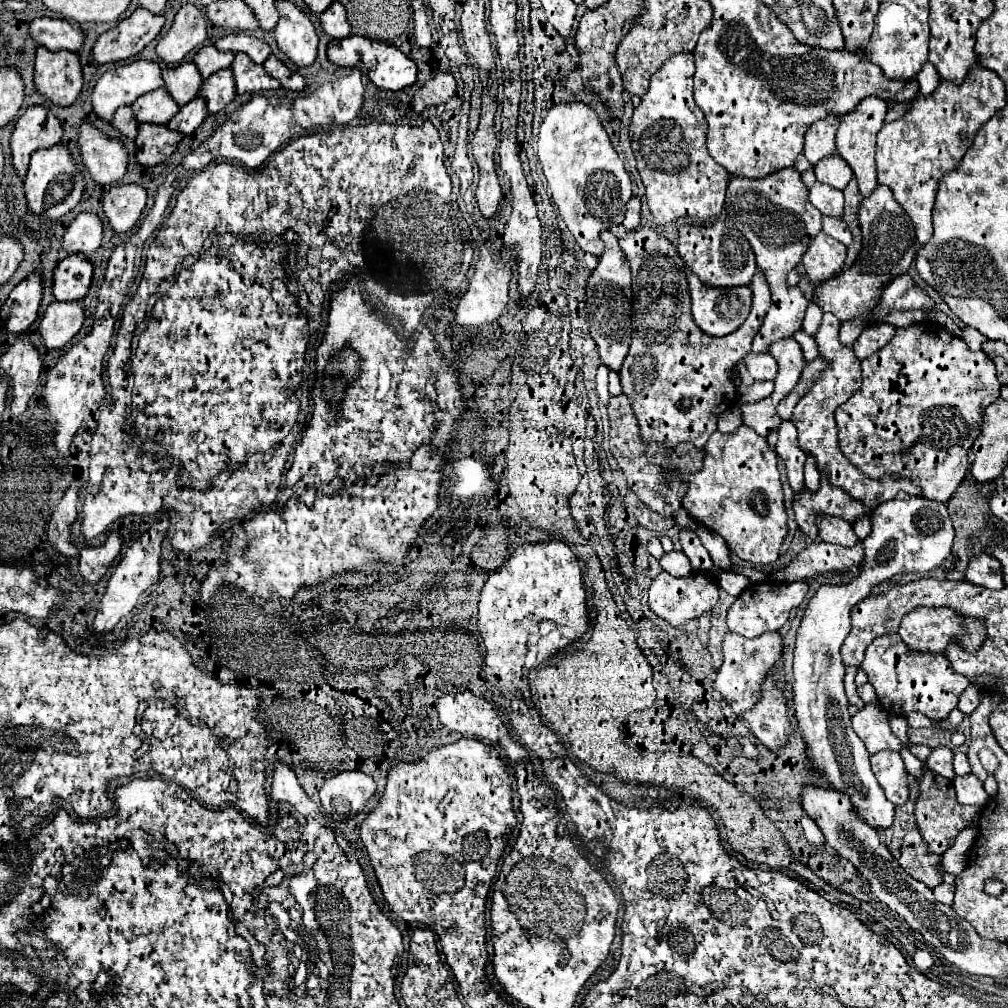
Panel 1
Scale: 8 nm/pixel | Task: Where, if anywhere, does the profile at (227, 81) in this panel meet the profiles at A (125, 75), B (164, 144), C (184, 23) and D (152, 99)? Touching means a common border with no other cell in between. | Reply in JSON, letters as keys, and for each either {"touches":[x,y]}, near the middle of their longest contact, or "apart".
{"A":"apart","B":"apart","C":"apart","D":"apart"}

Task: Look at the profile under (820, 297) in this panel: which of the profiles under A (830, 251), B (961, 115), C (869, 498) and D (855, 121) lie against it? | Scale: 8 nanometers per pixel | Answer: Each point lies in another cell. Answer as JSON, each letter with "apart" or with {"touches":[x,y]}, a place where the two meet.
{"A":{"touches":[828,279]},"B":{"touches":[903,211]},"C":{"touches":[833,315]},"D":{"touches":[871,192]}}

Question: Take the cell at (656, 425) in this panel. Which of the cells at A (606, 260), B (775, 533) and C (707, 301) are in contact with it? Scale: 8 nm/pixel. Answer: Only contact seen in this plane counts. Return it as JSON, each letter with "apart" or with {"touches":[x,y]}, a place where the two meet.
{"A":{"touches":[631,302]},"B":{"touches":[709,438]},"C":{"touches":[698,325]}}

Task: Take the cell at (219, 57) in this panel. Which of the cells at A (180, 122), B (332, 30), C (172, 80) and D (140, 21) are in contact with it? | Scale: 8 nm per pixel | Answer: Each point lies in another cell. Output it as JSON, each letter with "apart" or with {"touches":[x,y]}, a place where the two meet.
{"A":"apart","B":"apart","C":{"touches":[198,69]},"D":"apart"}

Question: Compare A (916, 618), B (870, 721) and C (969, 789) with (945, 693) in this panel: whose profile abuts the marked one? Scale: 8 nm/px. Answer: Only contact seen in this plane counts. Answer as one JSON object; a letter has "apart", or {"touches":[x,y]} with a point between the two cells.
{"A":{"touches":[914,649]},"B":{"touches":[883,707]},"C":"apart"}

